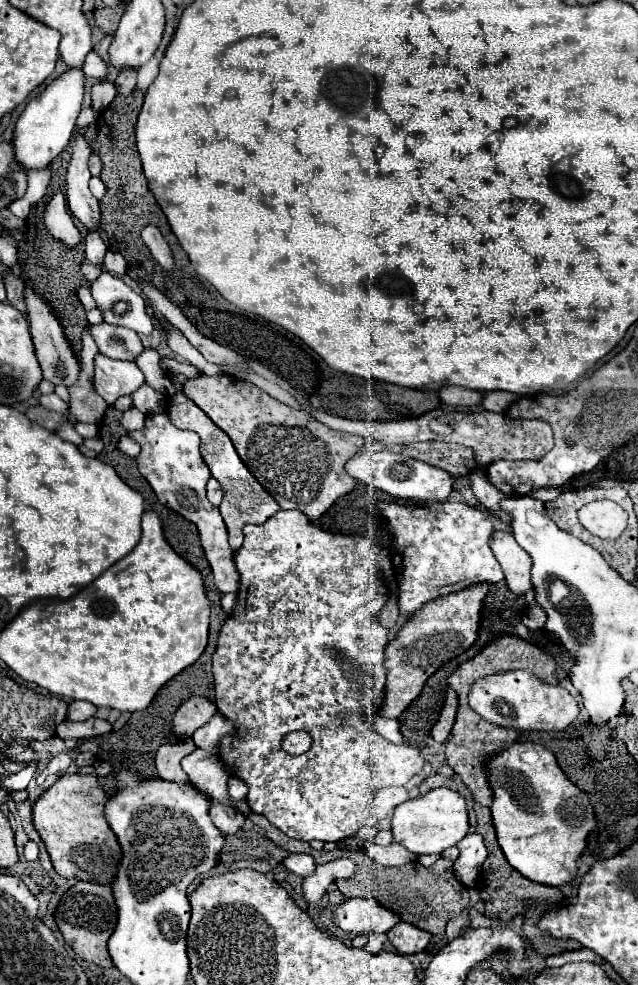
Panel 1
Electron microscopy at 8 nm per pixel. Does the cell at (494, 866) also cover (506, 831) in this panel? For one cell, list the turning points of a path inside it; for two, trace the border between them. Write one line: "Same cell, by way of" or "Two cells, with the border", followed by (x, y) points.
Two cells, with the border (490, 807), (496, 837), (508, 863), (517, 872), (520, 872), (525, 878), (533, 882), (559, 888)

